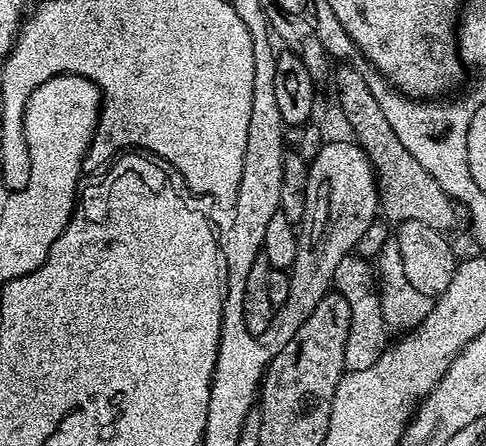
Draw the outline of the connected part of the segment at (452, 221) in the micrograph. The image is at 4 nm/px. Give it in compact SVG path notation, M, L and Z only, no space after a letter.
M347 65L337 67L340 68L337 71L335 68L334 71L334 79L336 75L336 99L340 102L340 111L344 114L349 129L356 134L353 135L355 142L360 144L360 148L364 150L372 163L372 167L376 170L376 182L380 188L380 211L383 218L392 225L399 225L406 221L422 221L422 225L430 225L430 229L452 233L452 230L459 225L460 219L462 223L460 204L454 202L444 192L442 185L438 185L438 181L434 177L430 177L430 173L426 173L426 169L422 169L422 165L418 165L418 161L414 161L410 149L406 149L406 145L402 145L402 141L398 141L394 129L390 129L390 121L386 121L386 116L382 113L378 101L374 101L374 93L370 93L370 85L366 85L364 75Z

